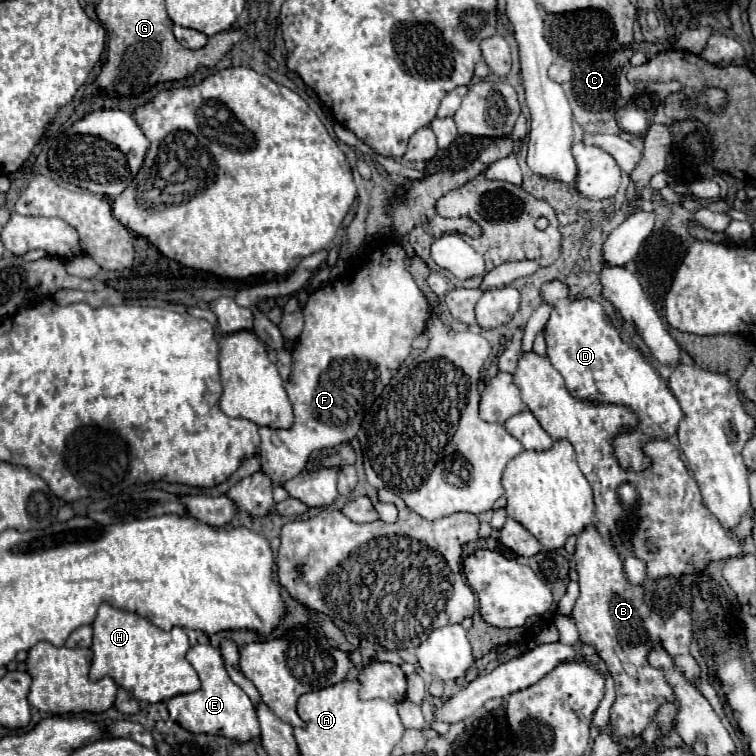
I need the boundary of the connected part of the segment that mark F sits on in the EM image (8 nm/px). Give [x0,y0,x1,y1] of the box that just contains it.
[258,244,430,486]

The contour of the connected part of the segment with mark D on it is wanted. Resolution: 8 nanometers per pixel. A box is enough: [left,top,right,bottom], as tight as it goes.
[542,280,684,472]

